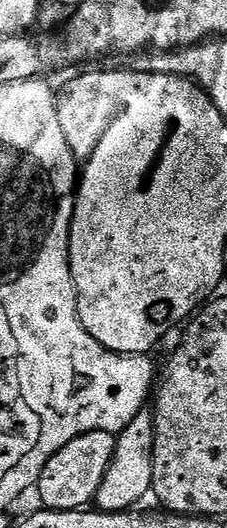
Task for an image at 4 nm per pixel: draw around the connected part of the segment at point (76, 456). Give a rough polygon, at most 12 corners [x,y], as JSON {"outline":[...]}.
{"outline":[[116,435],[69,440],[45,464],[40,505],[80,510],[95,499]]}

